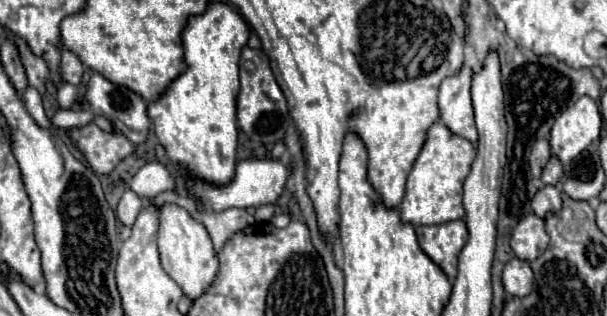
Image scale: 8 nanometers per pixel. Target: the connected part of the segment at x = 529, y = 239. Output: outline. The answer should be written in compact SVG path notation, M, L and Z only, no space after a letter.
M527 214L519 224L513 228L511 234L511 248L515 256L521 260L535 260L543 254L549 244L549 234L545 230L545 220L535 214Z

